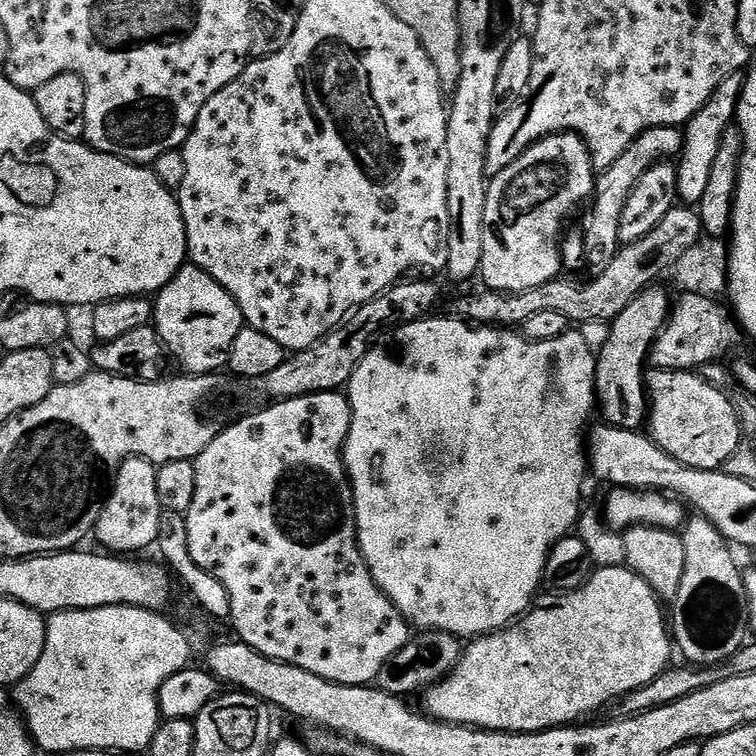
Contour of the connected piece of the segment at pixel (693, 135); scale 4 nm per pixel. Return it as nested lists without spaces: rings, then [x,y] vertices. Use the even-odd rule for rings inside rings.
[[[735,72],[730,74],[730,78],[722,78],[714,94],[710,94],[706,106],[702,106],[702,110],[698,110],[698,114],[694,114],[694,118],[690,118],[687,124],[683,125],[684,145],[676,164],[676,194],[681,205],[699,206],[702,202],[702,194],[706,194],[710,179],[710,169],[714,166],[714,157],[718,154],[718,146],[722,142],[722,134],[726,134],[726,130],[733,127],[743,89],[744,72]]]

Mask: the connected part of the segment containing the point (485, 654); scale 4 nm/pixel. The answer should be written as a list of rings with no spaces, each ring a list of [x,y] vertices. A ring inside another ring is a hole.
[[[621,566],[619,568],[596,568],[592,573],[592,577],[585,582],[578,590],[574,590],[573,592],[565,592],[563,594],[557,595],[555,597],[557,600],[553,602],[553,604],[544,604],[539,608],[539,606],[533,607],[531,611],[527,613],[523,618],[515,621],[511,626],[498,631],[498,632],[489,632],[486,636],[481,636],[479,638],[473,639],[471,641],[472,644],[463,649],[462,655],[458,663],[456,663],[456,669],[453,670],[449,674],[445,680],[441,680],[439,684],[436,684],[432,688],[429,688],[427,692],[423,693],[422,700],[424,700],[424,705],[422,705],[423,711],[427,713],[429,716],[435,716],[438,720],[445,720],[446,722],[450,722],[451,724],[471,724],[473,728],[486,728],[491,732],[544,732],[547,728],[558,728],[561,726],[571,725],[573,722],[583,721],[585,718],[583,716],[588,716],[591,712],[596,712],[599,708],[604,708],[608,703],[611,705],[613,702],[619,701],[621,696],[627,694],[627,692],[633,692],[634,690],[638,690],[642,686],[646,686],[650,682],[654,682],[654,678],[658,678],[658,674],[662,674],[664,669],[669,667],[670,661],[668,660],[672,656],[674,656],[674,641],[670,635],[669,625],[666,623],[666,612],[664,612],[660,607],[662,607],[662,601],[659,596],[657,596],[656,592],[652,589],[652,587],[644,581],[640,575],[631,568],[627,566]]]

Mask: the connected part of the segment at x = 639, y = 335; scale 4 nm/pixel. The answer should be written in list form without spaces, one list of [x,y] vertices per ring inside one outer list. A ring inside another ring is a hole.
[[[649,286],[610,321],[610,338],[596,352],[596,407],[607,423],[640,430],[648,418],[648,389],[644,382],[646,365],[650,360],[652,343],[662,331],[670,311],[670,295],[661,286]]]

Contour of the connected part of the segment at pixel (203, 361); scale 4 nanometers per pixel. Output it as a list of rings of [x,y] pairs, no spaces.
[[[188,262],[155,297],[154,327],[165,349],[176,355],[185,373],[212,374],[215,368],[227,365],[230,342],[238,338],[238,330],[245,327],[245,322],[234,297],[206,270]]]

